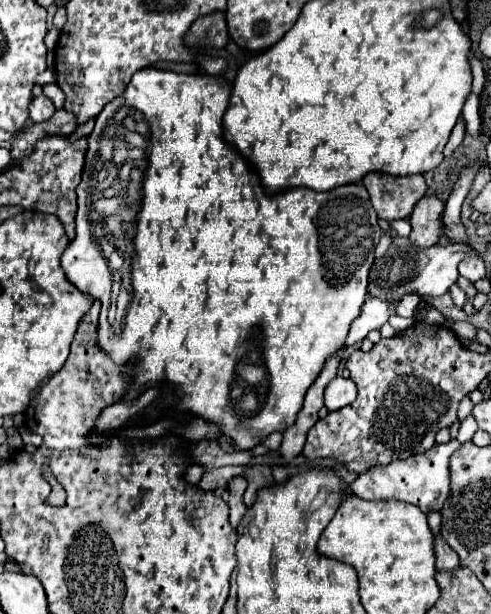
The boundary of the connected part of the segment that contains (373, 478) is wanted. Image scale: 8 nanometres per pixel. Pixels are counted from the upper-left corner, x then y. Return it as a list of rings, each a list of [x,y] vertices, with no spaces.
[[[451,439],[449,443],[435,443],[429,451],[413,455],[409,459],[403,461],[393,461],[389,465],[377,465],[371,467],[369,471],[361,473],[353,483],[351,483],[351,491],[357,493],[357,497],[367,499],[367,501],[405,501],[405,503],[413,503],[417,505],[423,513],[429,511],[439,511],[441,505],[447,499],[449,493],[449,457],[455,453],[455,449],[459,449],[461,443],[457,439]]]

